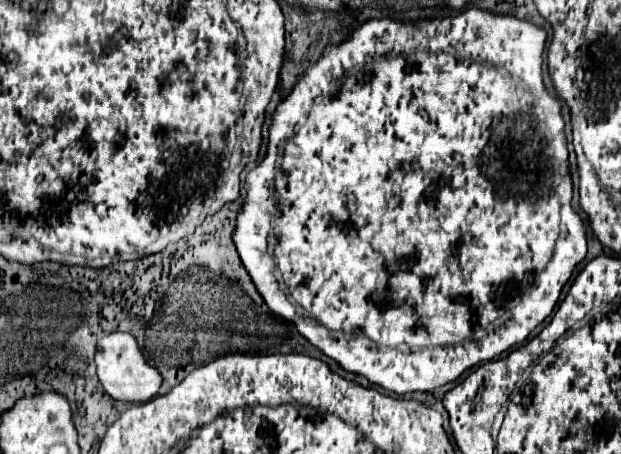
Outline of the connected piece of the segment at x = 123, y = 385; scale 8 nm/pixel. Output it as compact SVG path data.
M111 333L111 335L105 335L103 339L99 339L94 361L101 386L107 394L117 401L143 403L143 401L153 399L161 387L159 371L153 369L145 361L135 337L129 333Z

